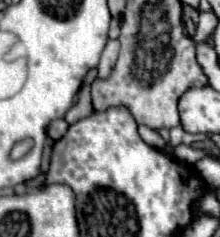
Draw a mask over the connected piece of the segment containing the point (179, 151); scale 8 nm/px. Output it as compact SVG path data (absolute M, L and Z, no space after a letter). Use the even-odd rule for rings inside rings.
M178 144L178 146L174 146L174 148L172 148L172 154L174 154L176 158L184 160L184 162L196 162L198 158L202 158L202 156L204 156L204 152L194 150L194 148L186 146L186 144ZM194 152L196 152L196 156L194 156Z

